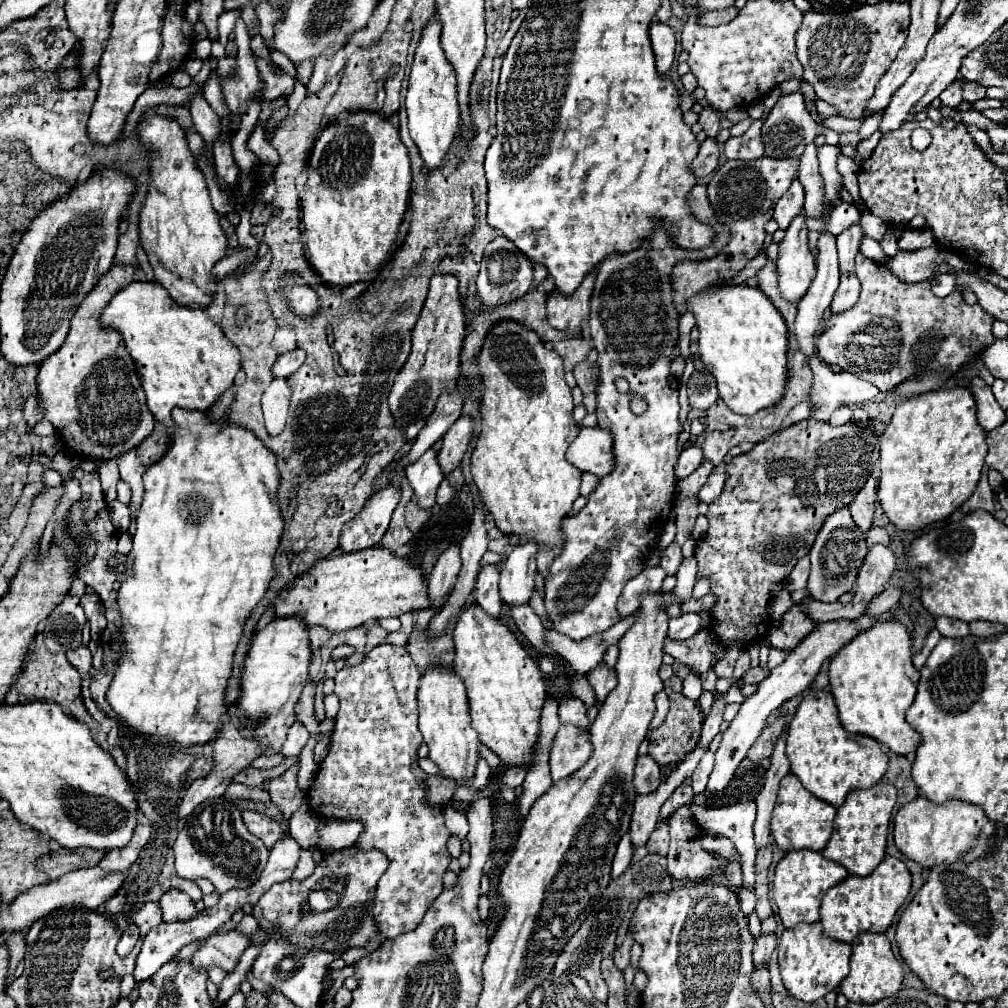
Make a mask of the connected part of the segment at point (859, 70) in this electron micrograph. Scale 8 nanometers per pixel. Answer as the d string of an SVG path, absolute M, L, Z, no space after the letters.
M885 3L859 7L847 15L807 11L797 31L797 57L803 65L801 81L813 85L819 99L837 107L839 115L859 119L863 103L871 99L877 81L903 47L909 23L909 3Z

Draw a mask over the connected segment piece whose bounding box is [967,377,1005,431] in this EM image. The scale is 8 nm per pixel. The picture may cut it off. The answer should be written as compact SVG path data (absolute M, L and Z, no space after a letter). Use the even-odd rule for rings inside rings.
M973 377L967 385L975 397L977 403L977 419L979 425L985 431L993 431L995 427L999 427L1005 421L1005 411L999 407L999 403L995 403L995 397L991 395L989 385L985 385L983 379Z

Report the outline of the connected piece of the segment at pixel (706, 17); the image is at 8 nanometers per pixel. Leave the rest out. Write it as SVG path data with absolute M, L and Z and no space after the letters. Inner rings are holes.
M731 7L731 9L725 9L725 11L707 11L707 13L701 13L697 23L699 25L721 25L721 23L729 23L731 19L737 17L737 9Z

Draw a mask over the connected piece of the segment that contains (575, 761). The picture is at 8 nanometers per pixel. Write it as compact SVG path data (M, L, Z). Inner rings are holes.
M561 723L553 739L551 759L549 759L553 781L569 777L579 767L583 767L591 757L591 751L593 751L593 745L587 729L577 727L573 723Z

